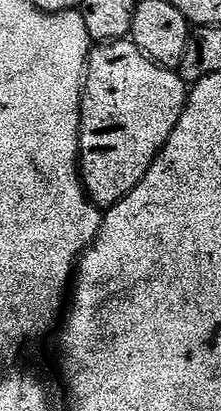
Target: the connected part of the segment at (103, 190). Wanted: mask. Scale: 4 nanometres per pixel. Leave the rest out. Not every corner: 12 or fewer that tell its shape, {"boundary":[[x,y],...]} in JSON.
{"boundary":[[133,40],[91,48],[82,186],[105,211],[148,175],[187,82]]}

